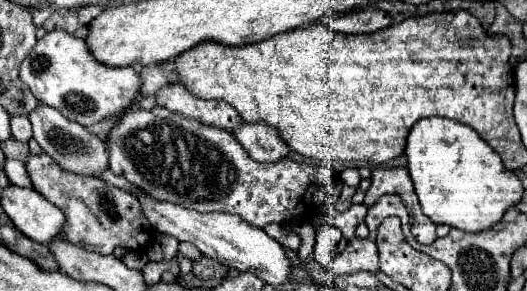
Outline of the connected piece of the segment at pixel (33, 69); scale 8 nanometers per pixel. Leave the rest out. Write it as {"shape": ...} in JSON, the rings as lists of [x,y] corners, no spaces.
{"shape":[[[63,30],[47,32],[41,40],[37,40],[33,52],[21,66],[21,80],[29,84],[37,100],[57,108],[63,116],[83,126],[93,126],[133,108],[133,104],[141,98],[143,86],[143,80],[133,66],[115,68],[99,62],[85,40]]]}

